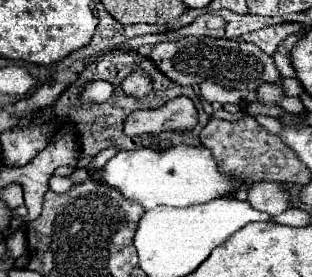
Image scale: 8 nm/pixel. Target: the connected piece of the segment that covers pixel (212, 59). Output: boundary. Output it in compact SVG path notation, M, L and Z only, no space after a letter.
M186 37L180 41L168 41L154 45L148 57L156 67L168 75L178 85L196 87L198 83L210 79L226 89L248 89L254 91L262 83L278 83L280 71L274 65L272 55L266 55L254 43L238 43L230 39L212 39L212 37Z

